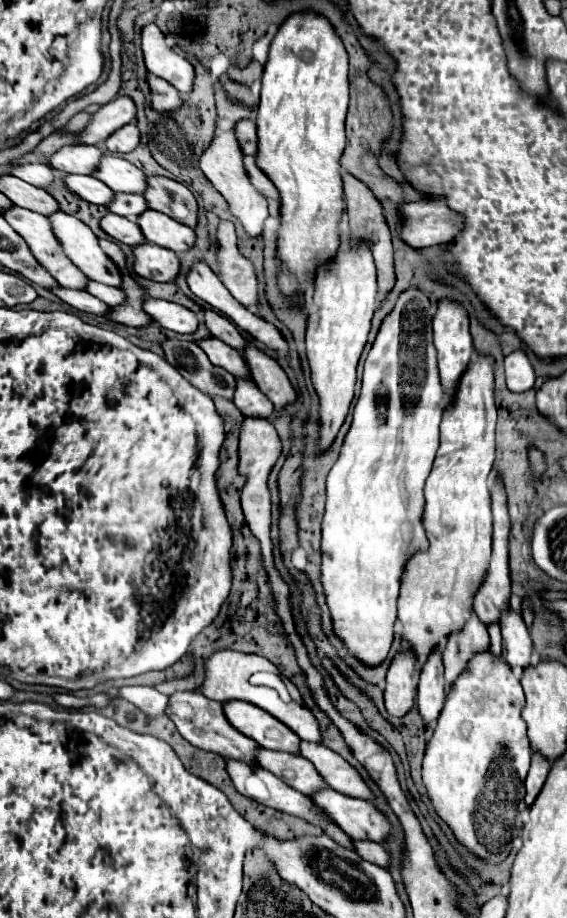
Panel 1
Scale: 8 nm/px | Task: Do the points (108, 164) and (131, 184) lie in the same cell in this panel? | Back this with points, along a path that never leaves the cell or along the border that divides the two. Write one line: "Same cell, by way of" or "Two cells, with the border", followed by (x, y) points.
Same cell, by way of (117, 177)

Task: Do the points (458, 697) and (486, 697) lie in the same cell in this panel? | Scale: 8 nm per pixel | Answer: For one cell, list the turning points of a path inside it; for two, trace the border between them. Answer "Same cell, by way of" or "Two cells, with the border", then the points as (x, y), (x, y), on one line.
Same cell, by way of (472, 699)

